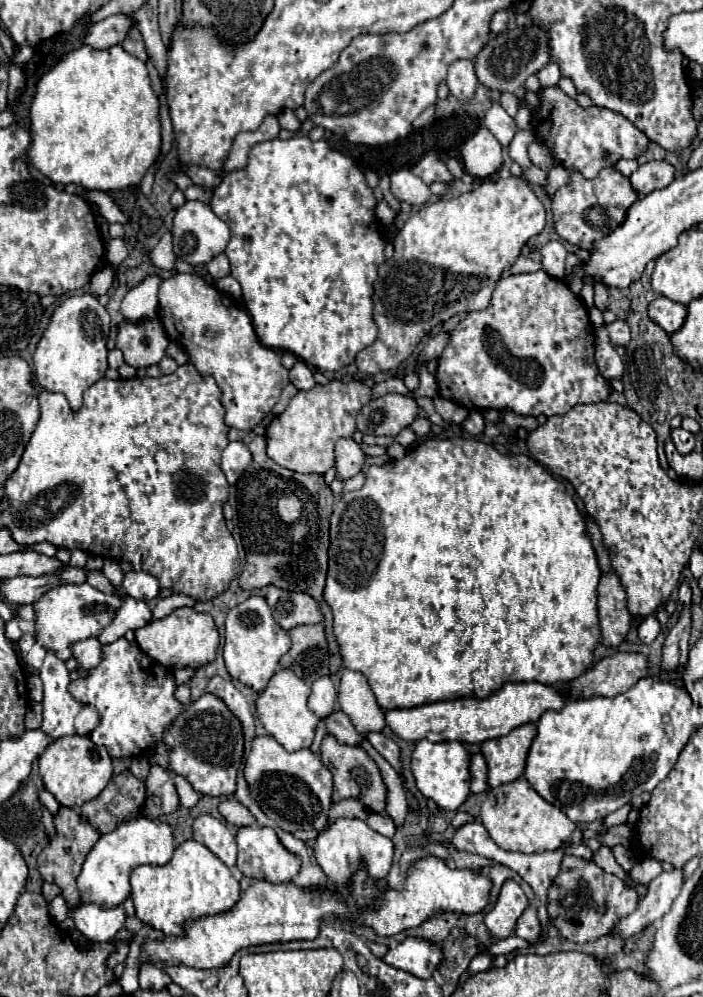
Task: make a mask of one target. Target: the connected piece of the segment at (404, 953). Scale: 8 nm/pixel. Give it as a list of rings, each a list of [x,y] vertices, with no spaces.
[[[407,937],[397,947],[389,949],[383,961],[419,979],[429,979],[433,971],[443,963],[443,951],[439,945],[429,943],[427,939]]]

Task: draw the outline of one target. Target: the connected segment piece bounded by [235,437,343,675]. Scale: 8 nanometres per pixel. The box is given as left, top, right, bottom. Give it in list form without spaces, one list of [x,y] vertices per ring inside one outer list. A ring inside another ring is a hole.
[[[253,437],[247,443],[253,463],[237,481],[237,513],[245,549],[245,569],[239,577],[239,587],[245,591],[275,585],[287,591],[303,591],[315,597],[325,615],[325,635],[331,653],[331,675],[339,673],[341,655],[333,635],[333,615],[323,599],[329,547],[329,519],[333,513],[333,495],[325,487],[323,475],[301,475],[279,467],[265,455],[265,437]],[[301,519],[301,525],[291,525]]]

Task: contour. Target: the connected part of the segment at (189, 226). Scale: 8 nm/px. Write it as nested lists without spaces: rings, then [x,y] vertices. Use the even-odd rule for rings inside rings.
[[[187,201],[185,205],[175,209],[173,219],[173,251],[177,257],[181,257],[189,265],[201,265],[213,259],[215,255],[223,253],[229,243],[229,227],[225,221],[221,221],[213,211],[209,203],[203,201]]]

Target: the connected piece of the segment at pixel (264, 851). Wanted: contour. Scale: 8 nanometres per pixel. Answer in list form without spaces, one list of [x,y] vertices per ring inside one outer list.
[[[251,825],[251,827],[241,827],[237,837],[237,867],[245,877],[251,879],[265,879],[269,883],[287,883],[291,881],[299,869],[301,869],[301,859],[293,855],[277,837],[277,833],[271,827],[261,827],[261,825]]]

